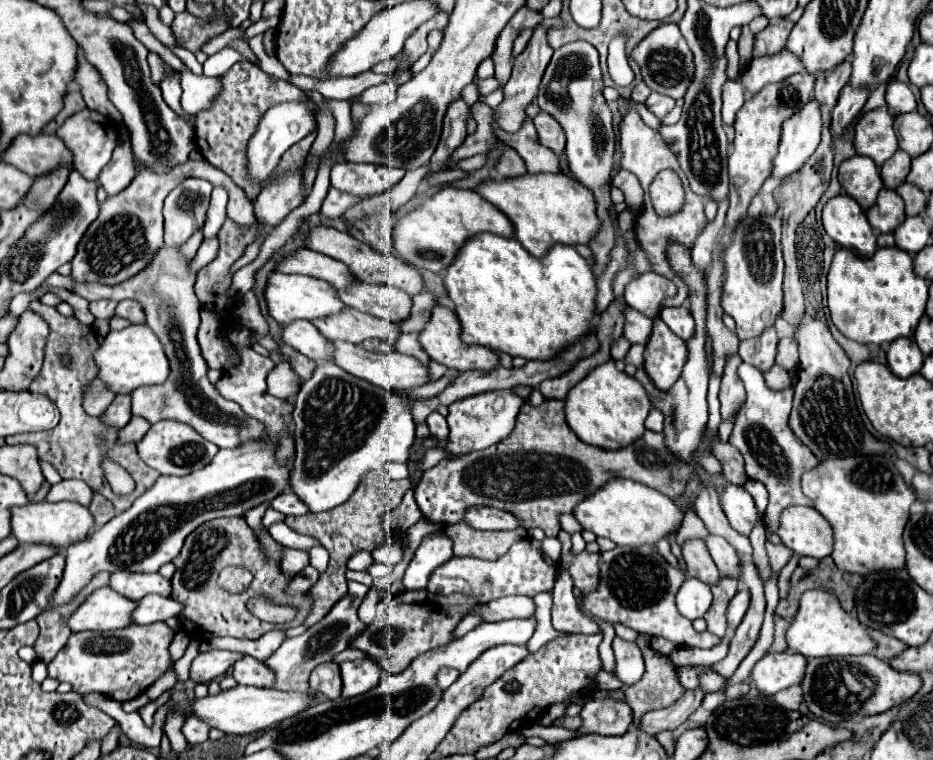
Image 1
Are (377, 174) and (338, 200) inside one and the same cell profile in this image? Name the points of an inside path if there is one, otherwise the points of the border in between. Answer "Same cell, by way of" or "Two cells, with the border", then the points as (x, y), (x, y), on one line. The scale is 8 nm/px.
Two cells, with the border (331, 186), (336, 187), (336, 189), (339, 189), (340, 191), (345, 191), (346, 193), (355, 196), (366, 197)

